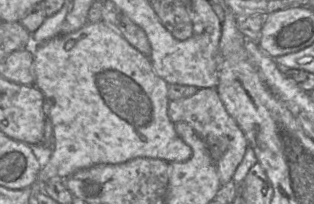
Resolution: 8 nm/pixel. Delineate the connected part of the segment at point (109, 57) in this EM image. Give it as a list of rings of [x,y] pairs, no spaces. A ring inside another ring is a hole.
[[[100,21],[87,22],[79,30],[70,34],[52,38],[38,46],[34,46],[34,73],[35,86],[44,95],[44,112],[52,123],[53,146],[42,148],[45,152],[42,156],[42,166],[38,173],[37,183],[32,186],[41,186],[53,177],[66,177],[80,169],[89,168],[99,164],[120,164],[135,158],[155,158],[167,162],[184,162],[191,158],[192,149],[179,137],[175,130],[175,124],[168,116],[168,86],[169,84],[160,78],[155,72],[150,59],[131,46],[125,38],[114,28]]]

